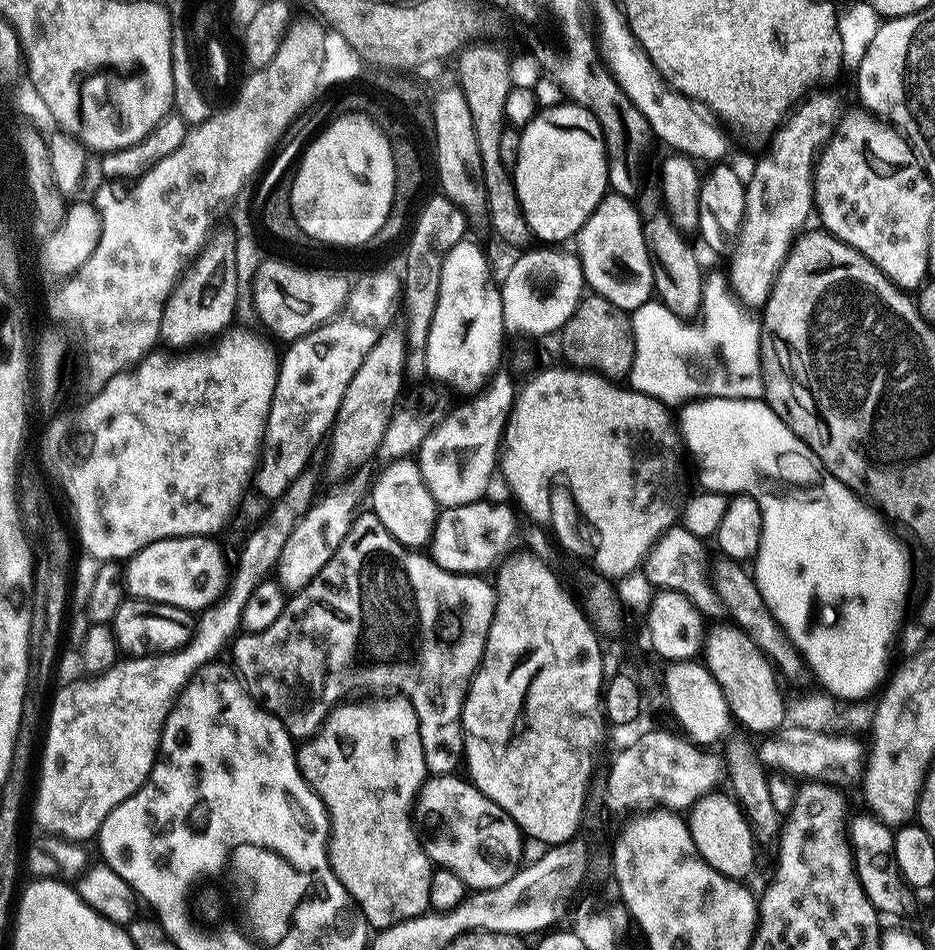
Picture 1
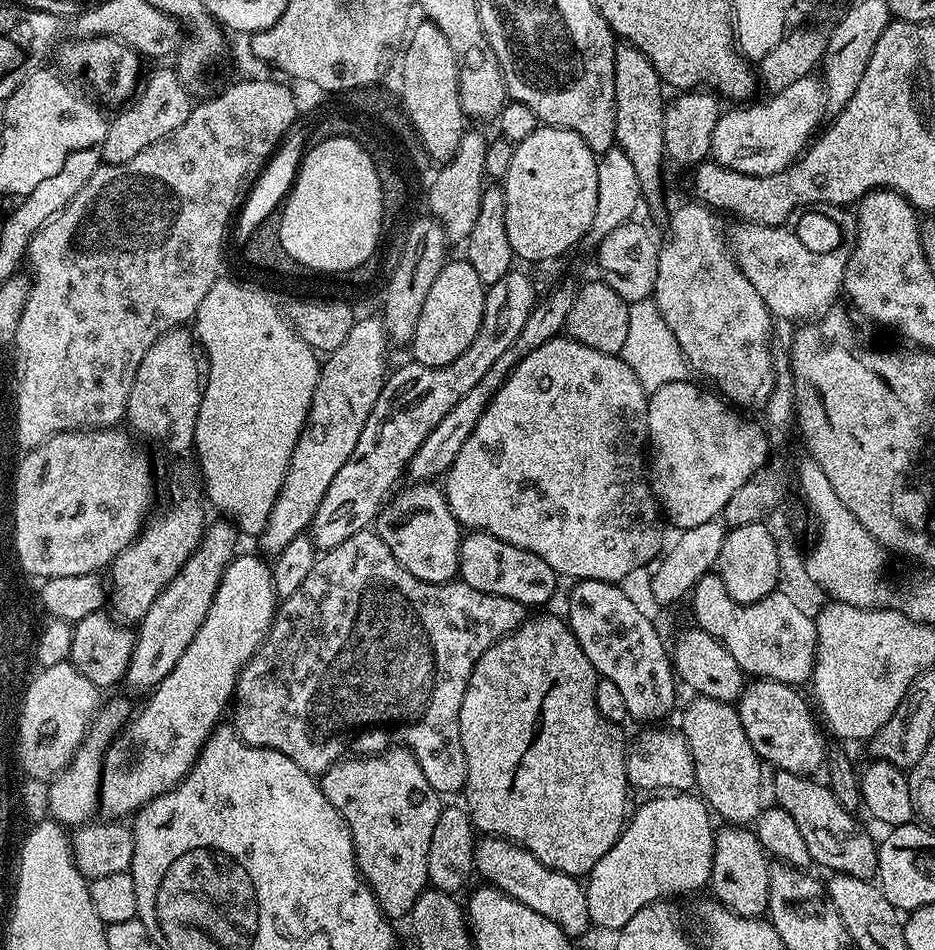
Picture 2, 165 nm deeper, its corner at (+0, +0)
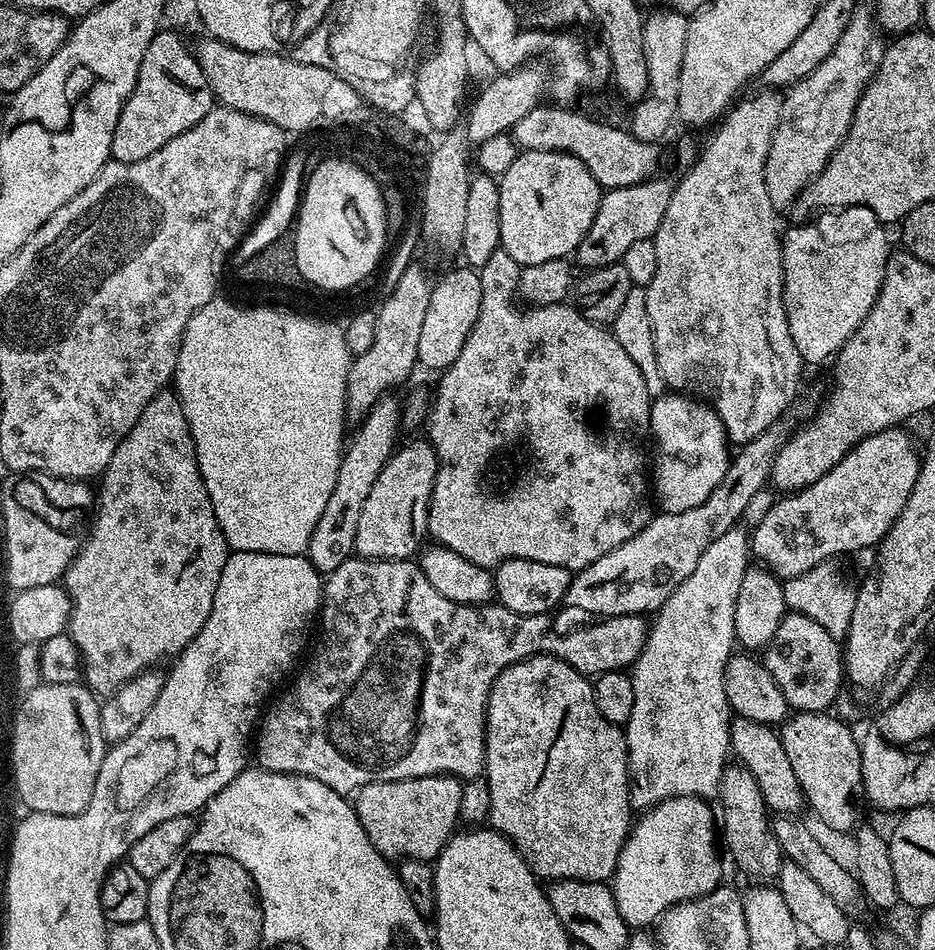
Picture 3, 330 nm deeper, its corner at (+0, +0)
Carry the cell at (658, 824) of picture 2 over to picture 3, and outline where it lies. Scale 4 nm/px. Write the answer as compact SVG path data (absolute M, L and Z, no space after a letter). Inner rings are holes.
M670 796L661 804L652 805L641 815L644 816L641 820L639 817L631 825L628 837L624 839L624 845L618 854L616 872L610 881L614 902L618 902L618 914L622 914L629 929L647 929L655 925L675 904L696 900L721 887L720 856L716 853L718 820L715 815L712 817L712 808L708 804L711 803L707 799L698 796Z

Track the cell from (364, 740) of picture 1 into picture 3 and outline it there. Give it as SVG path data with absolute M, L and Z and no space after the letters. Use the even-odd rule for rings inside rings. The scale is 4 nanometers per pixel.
M455 776L378 780L359 789L354 796L362 830L366 830L372 845L389 862L435 861L457 831L461 804L462 783Z

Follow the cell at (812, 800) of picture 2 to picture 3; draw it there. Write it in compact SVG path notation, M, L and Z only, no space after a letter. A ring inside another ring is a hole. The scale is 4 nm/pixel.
M733 719L730 724L730 752L735 759L737 756L736 760L753 775L769 809L778 814L792 814L797 811L795 808L805 807L805 798L794 778L790 758L786 758L786 750L782 750L780 733L775 727L753 720Z

